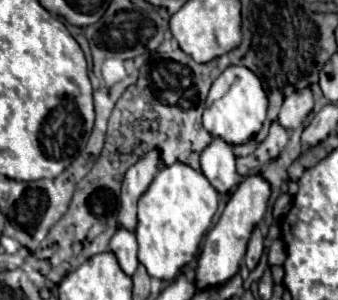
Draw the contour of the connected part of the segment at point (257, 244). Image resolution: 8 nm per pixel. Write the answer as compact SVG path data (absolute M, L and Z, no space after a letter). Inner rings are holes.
M256 228L256 230L252 232L250 244L248 244L248 252L246 252L246 258L244 258L248 270L254 270L254 266L258 264L258 260L260 260L260 256L262 256L262 252L264 252L264 240L262 240L260 230Z

